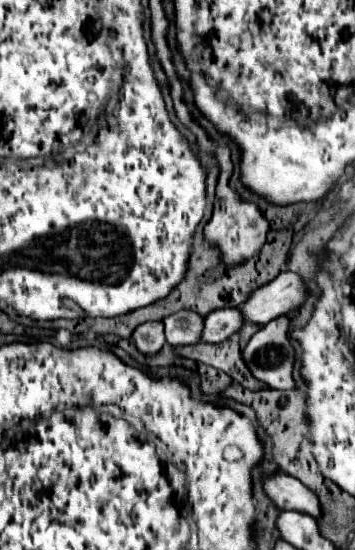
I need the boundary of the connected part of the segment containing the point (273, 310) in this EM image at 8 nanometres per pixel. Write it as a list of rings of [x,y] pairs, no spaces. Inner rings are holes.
[[[281,272],[265,288],[255,290],[255,294],[241,304],[243,318],[265,326],[269,320],[275,320],[283,314],[297,310],[309,298],[305,280],[295,272]]]

